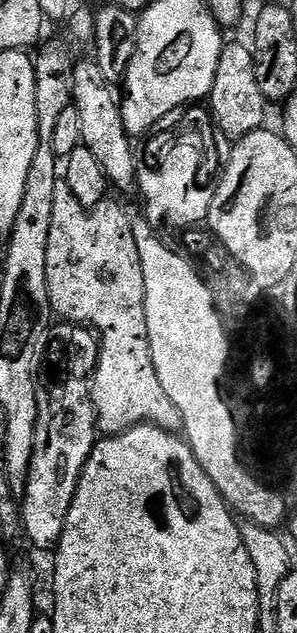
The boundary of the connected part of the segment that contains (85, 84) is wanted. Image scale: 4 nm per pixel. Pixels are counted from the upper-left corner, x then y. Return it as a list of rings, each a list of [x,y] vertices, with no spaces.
[[[95,59],[75,62],[71,104],[80,120],[79,140],[94,154],[94,159],[102,163],[102,171],[108,176],[109,182],[115,188],[117,186],[126,191],[136,181],[136,153],[132,150],[133,138],[124,126],[120,103],[117,90],[104,78],[102,67],[98,67]]]

